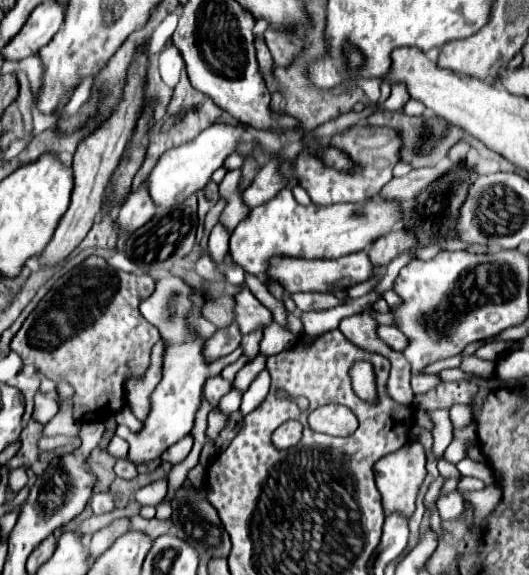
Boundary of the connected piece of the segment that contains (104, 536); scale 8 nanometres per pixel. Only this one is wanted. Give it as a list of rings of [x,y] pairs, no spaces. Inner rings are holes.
[[[122,517],[122,519],[112,521],[108,527],[100,529],[98,533],[94,533],[94,537],[92,537],[92,541],[90,541],[90,547],[88,547],[88,553],[90,553],[94,559],[98,559],[98,557],[100,557],[120,535],[124,535],[128,529],[130,529],[128,517]]]

